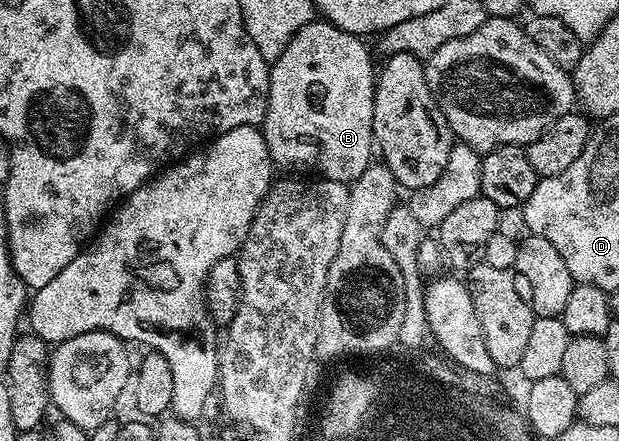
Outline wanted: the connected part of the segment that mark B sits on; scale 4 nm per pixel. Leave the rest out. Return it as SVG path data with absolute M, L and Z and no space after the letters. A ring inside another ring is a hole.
M315 18L295 34L284 54L270 64L268 110L260 127L264 142L268 142L268 154L279 169L291 168L294 174L313 174L349 186L371 164L373 156L370 155L376 152L372 130L376 64L374 68L366 44L363 37L340 30L325 19Z

